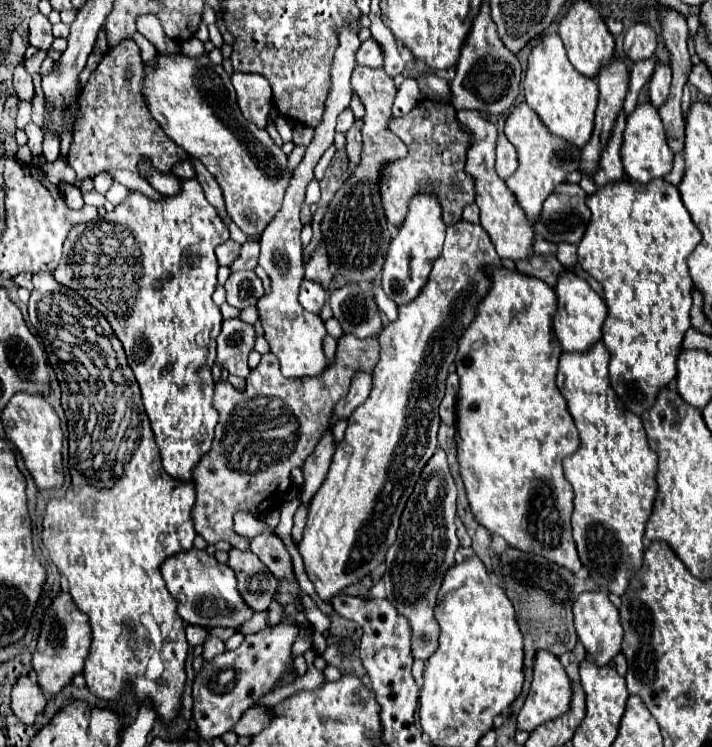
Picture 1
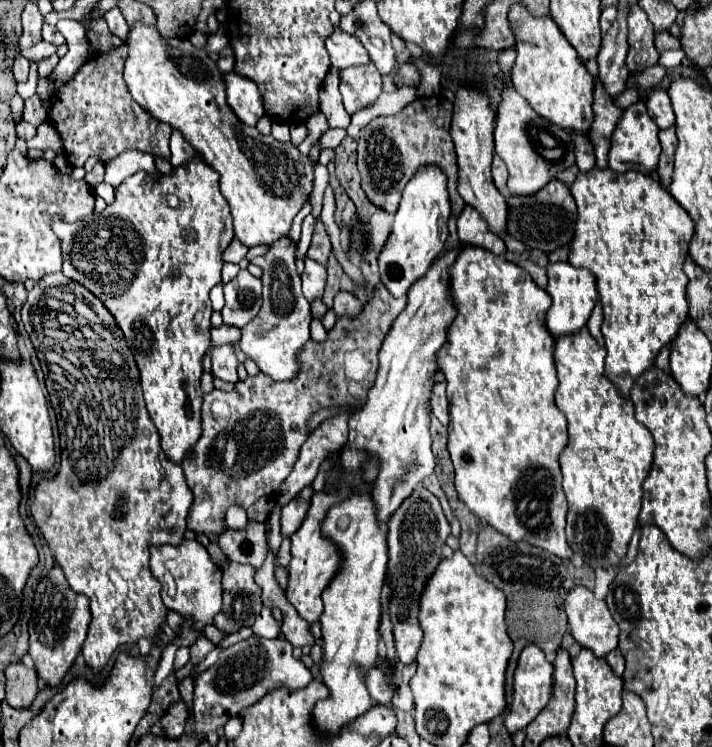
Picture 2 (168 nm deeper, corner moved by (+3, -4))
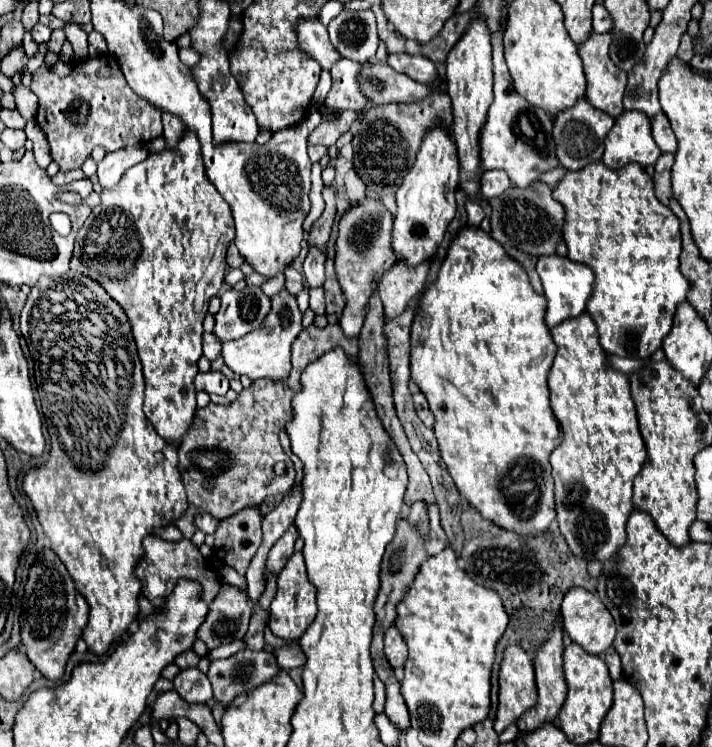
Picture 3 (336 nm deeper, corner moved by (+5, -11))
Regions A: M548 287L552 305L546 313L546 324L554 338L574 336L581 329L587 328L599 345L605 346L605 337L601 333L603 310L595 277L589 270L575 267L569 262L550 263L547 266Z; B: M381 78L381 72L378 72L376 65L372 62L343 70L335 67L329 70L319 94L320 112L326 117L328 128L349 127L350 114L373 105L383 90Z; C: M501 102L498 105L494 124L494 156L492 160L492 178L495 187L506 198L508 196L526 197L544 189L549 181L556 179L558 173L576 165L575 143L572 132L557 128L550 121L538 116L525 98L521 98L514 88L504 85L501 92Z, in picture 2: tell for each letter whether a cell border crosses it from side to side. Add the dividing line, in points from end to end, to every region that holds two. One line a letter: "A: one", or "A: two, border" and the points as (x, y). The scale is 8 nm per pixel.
A: two, border (598, 297), (590, 311), (586, 327)
B: two, border (342, 70), (339, 75), (339, 92), (342, 105), (350, 113)
C: two, border (494, 154), (503, 161), (507, 169), (507, 182), (505, 186), (510, 195)

